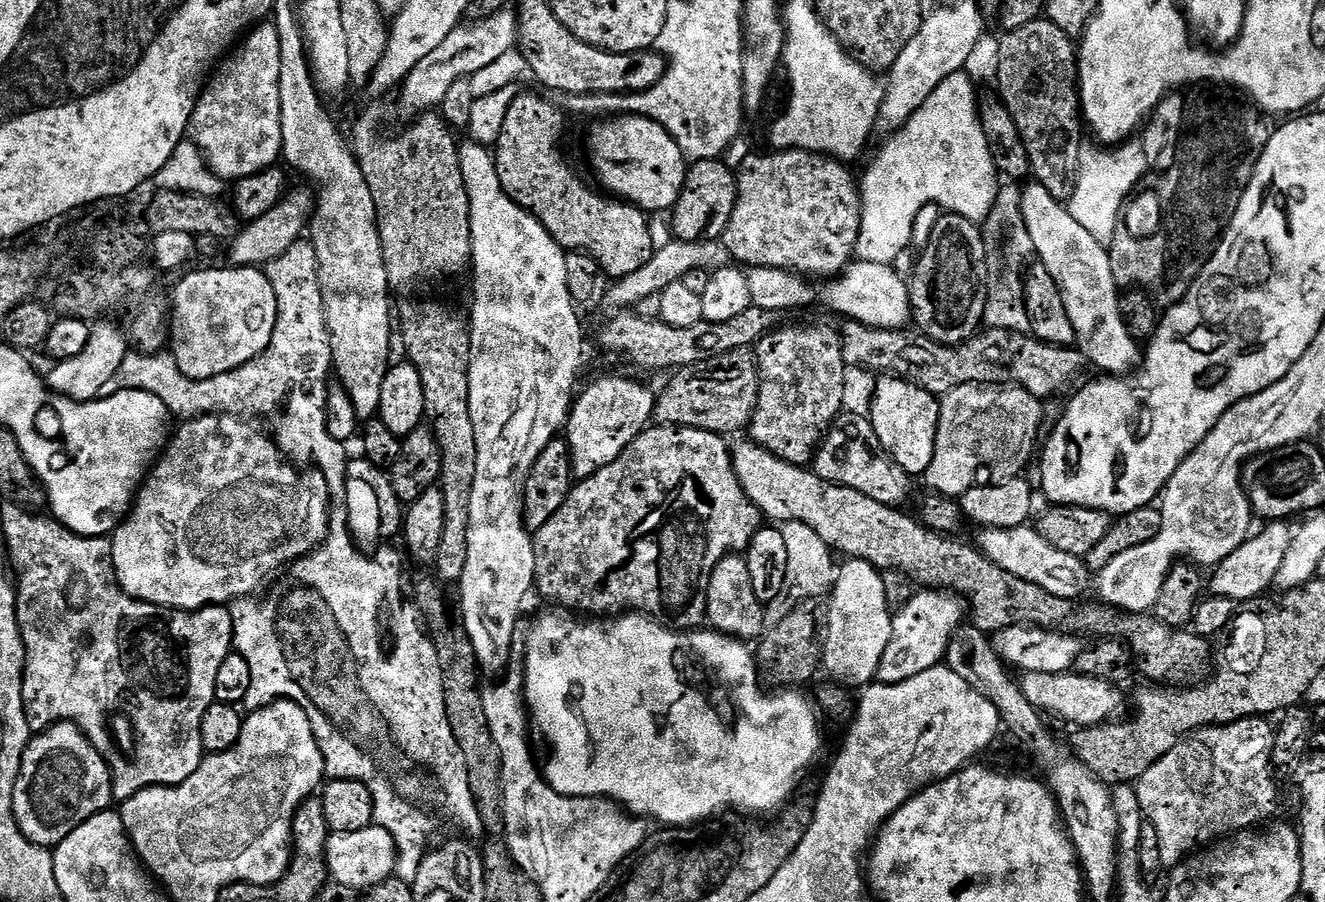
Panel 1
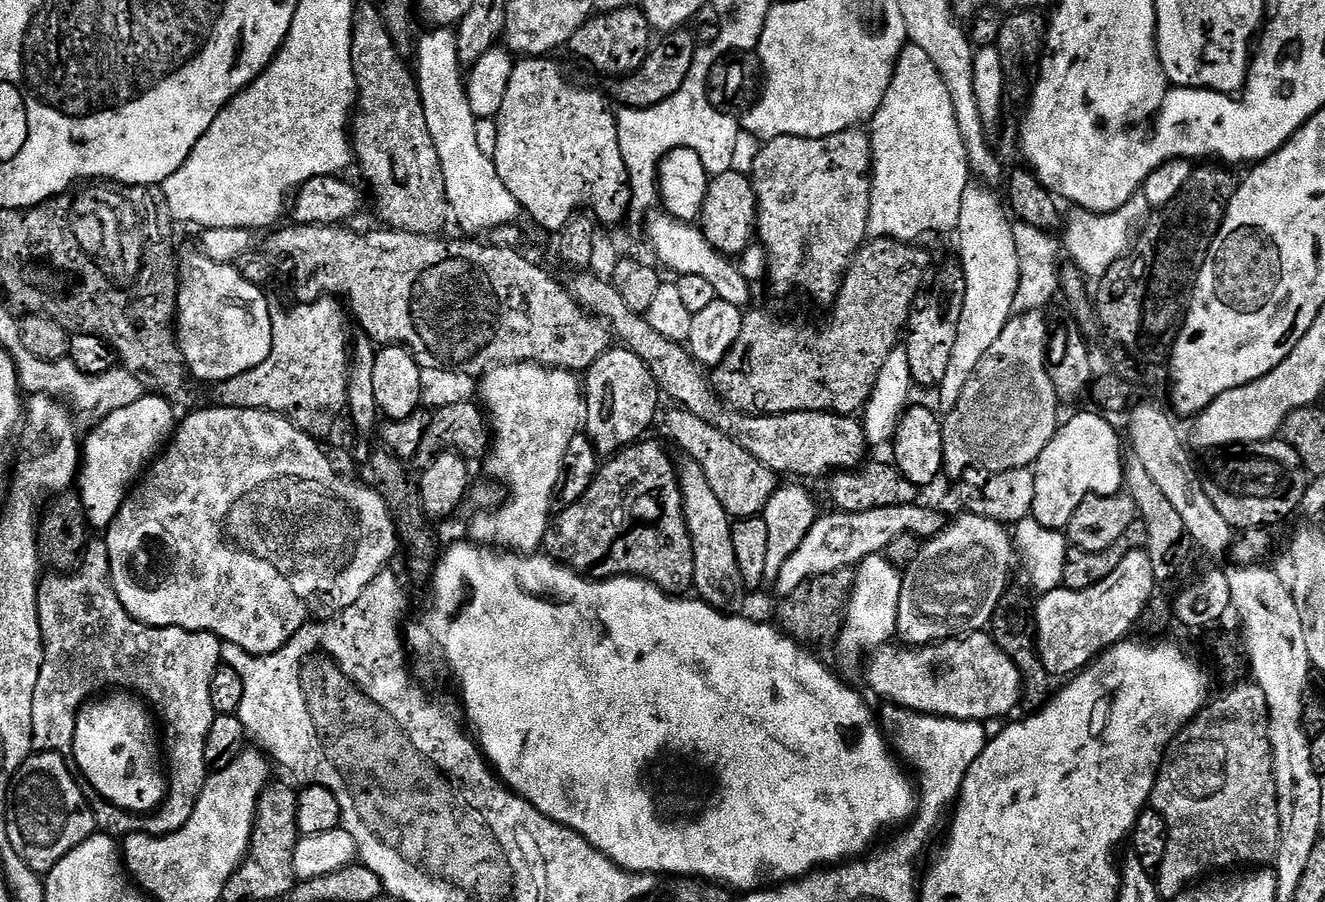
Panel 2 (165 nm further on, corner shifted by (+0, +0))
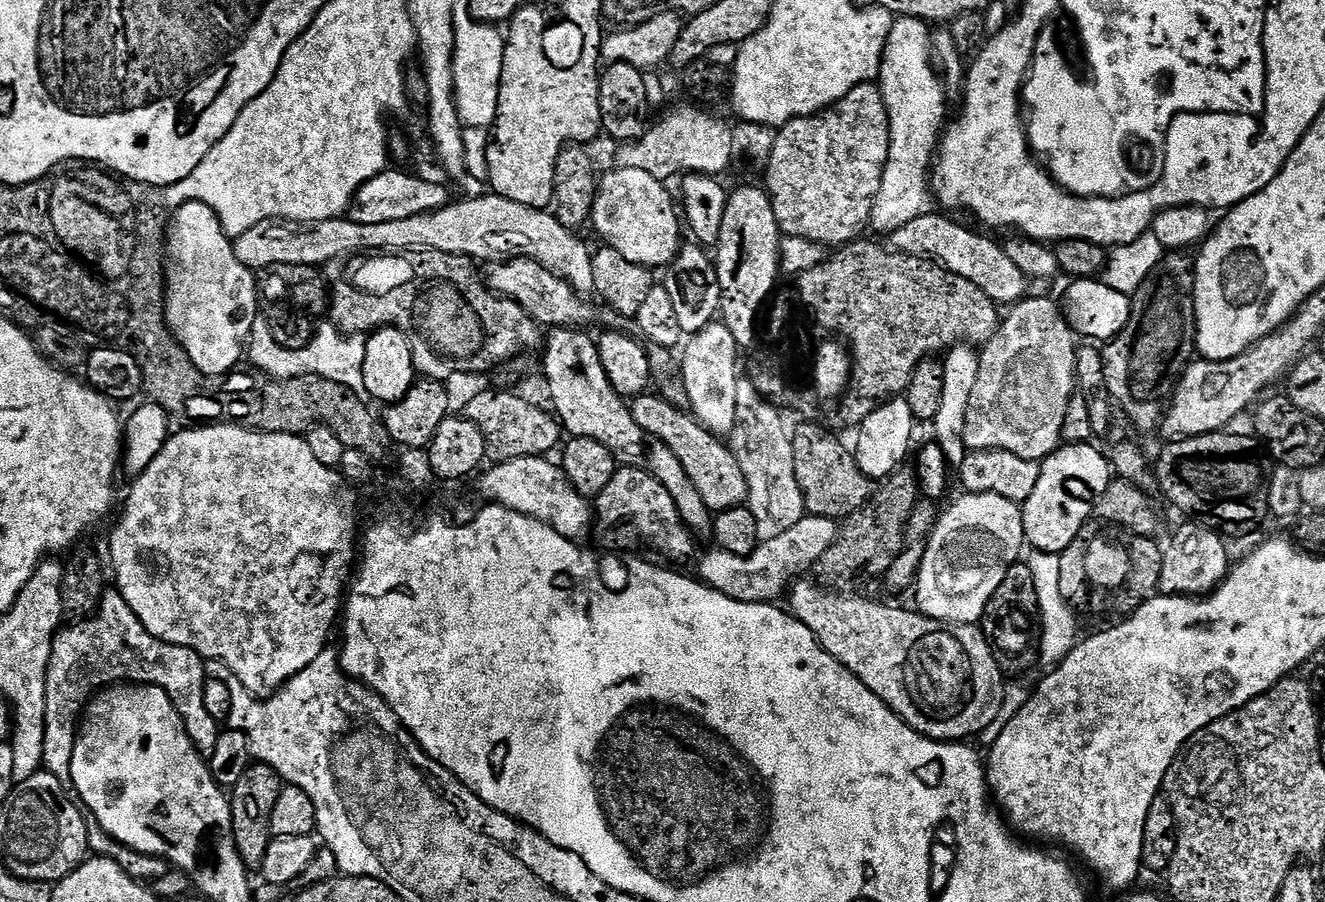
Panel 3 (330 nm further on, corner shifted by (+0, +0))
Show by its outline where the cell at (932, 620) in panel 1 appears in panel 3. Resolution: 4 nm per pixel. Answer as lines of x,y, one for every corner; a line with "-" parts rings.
963,493
960,496
947,511
941,513
925,543
914,583
917,604
915,607
921,615
930,620
974,626
983,619
990,598
1006,578
1006,571
1019,561
1019,554
1022,546
1025,547
1027,536
1021,505
996,494

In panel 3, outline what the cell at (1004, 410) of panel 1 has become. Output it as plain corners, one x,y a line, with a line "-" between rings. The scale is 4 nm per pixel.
1036,296
1025,298
1011,309
1012,312
1003,317
1000,321
1000,328
994,334
994,338
983,345
982,351
979,353
980,365
978,366
978,380
975,383
974,390
971,391
970,404
966,411
965,426
965,446
968,450
974,452
1009,452
1010,454
1018,454
1018,458
1026,458
1027,460
1035,460
1043,462
1047,456
1052,455
1057,448
1061,447
1062,441
1062,422
1066,422
1066,410
1070,406
1072,397
1078,388
1076,379
1076,350
1078,347
1077,337
1069,326
1059,303
1056,304
1052,300
1047,300
1044,296

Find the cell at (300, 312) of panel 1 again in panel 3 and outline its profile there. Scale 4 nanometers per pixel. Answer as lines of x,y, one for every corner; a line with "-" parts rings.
257,318
252,327
246,356
247,359
252,359
251,367
263,375
278,380
289,380
299,376
321,376
346,386
360,400
369,399
366,382
362,378
362,366
366,362
366,339
360,334
345,334
331,322
321,323
316,329
316,336
304,348
290,350
283,348
274,338
274,334
270,334
270,322

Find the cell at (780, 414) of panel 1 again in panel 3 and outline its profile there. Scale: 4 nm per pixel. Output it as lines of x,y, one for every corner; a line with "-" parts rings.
875,83
860,84
856,89
850,90
843,100
838,101
831,107
814,116
799,117
796,120
785,124
775,133
773,142
773,152
769,156
766,165
768,171
768,184
766,183
766,191
768,197
772,199
774,206
774,218
778,222
781,233
784,236
797,236
798,238
806,238
815,244
823,244
831,246
831,244
840,244
836,246
847,246
857,239
856,236
872,219
872,207
876,201
878,190
882,186
882,174
884,167
888,161
890,154
890,122
888,121
888,111
886,110
886,102
881,94
879,87

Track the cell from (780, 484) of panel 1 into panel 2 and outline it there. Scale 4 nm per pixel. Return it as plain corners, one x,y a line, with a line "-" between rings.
679,406
669,407
669,412
662,416
662,424
668,427
668,436
681,449
683,455
694,458
698,466
706,473
706,482
710,482
710,490
718,497
718,502
728,511
729,517
743,518
759,516
763,513
766,502
770,502
778,487
778,476
769,470
754,454
742,450
738,442
734,442
722,430
702,422
694,414
690,414

